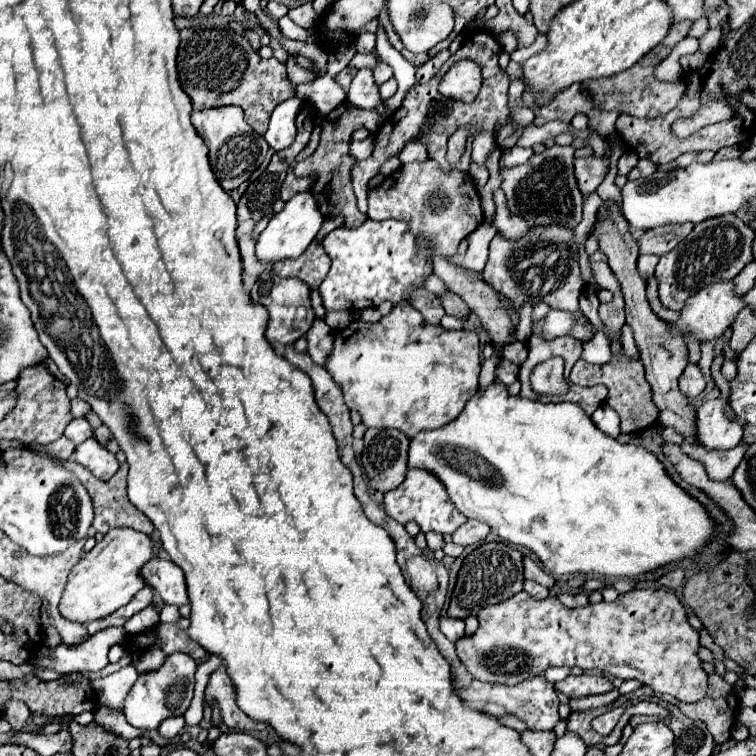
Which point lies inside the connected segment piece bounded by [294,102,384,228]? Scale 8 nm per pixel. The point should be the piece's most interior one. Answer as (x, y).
(331, 162)

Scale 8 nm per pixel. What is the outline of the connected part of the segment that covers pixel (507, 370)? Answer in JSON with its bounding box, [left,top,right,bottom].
[496,358,518,386]

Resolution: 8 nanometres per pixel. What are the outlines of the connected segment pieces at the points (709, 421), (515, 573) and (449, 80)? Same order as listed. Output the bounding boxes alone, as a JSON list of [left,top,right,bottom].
[[696,398,742,450],[448,542,522,618],[438,60,482,102]]

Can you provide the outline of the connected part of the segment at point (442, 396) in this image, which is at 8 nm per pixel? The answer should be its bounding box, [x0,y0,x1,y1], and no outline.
[326,304,480,438]

